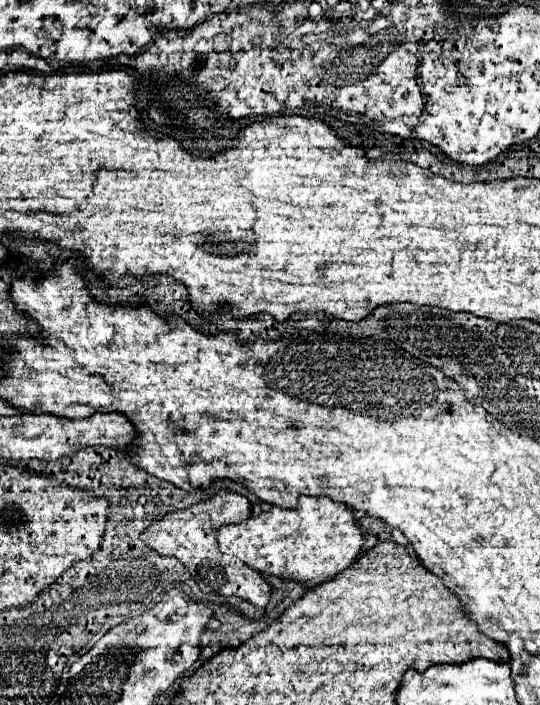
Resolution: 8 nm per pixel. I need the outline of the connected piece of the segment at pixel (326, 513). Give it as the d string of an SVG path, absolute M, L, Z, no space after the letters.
M300 496L296 510L272 508L274 510L252 516L238 526L222 526L222 530L218 530L220 552L240 558L256 572L296 580L304 588L314 588L336 578L360 558L364 534L346 504L330 498Z

